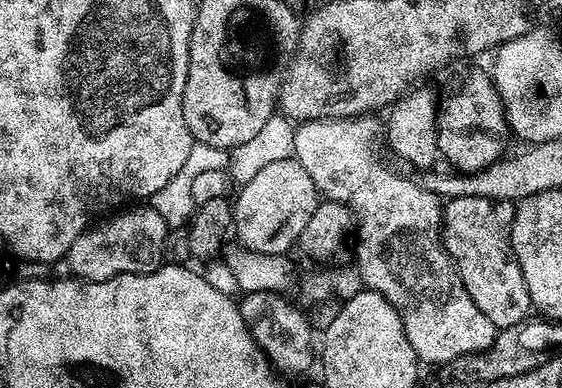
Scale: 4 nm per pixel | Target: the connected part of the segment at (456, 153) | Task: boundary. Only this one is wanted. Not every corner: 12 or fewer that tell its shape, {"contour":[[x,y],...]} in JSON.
{"contour":[[473,70],[439,102],[437,149],[474,174],[506,153],[492,77]]}

